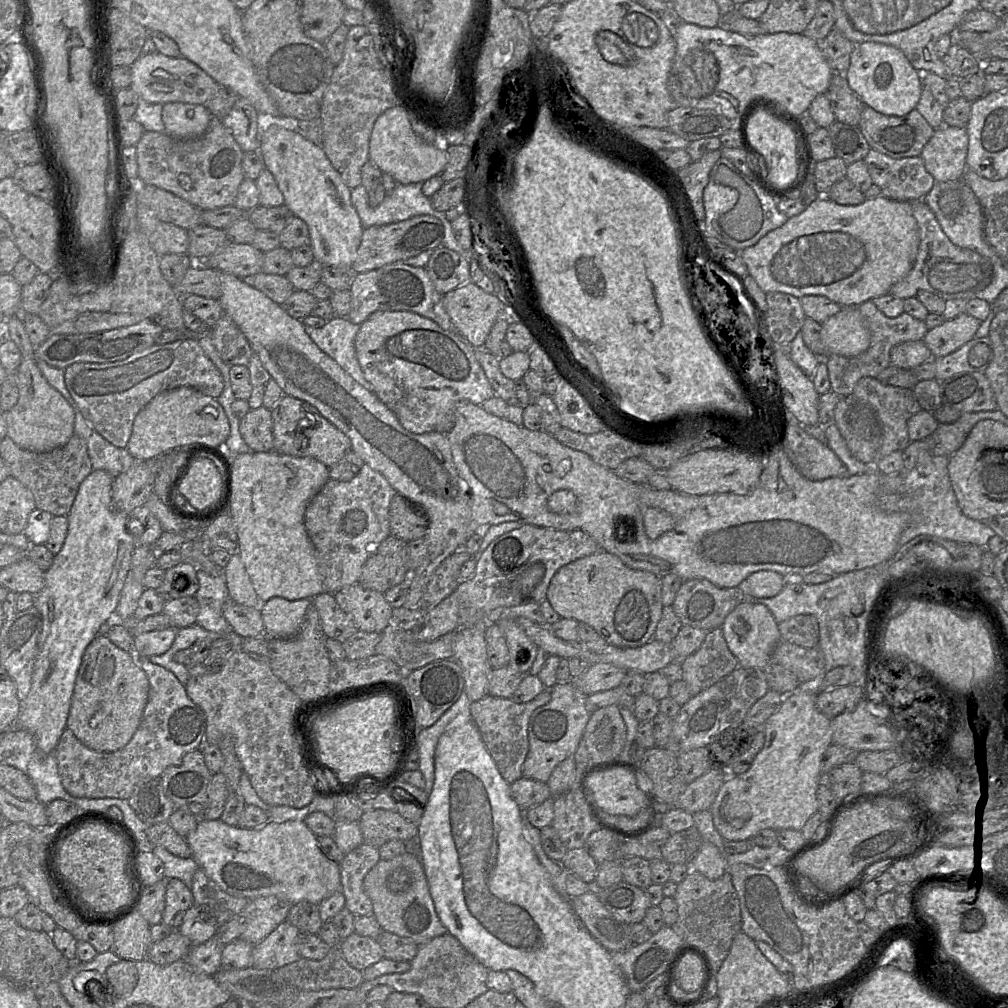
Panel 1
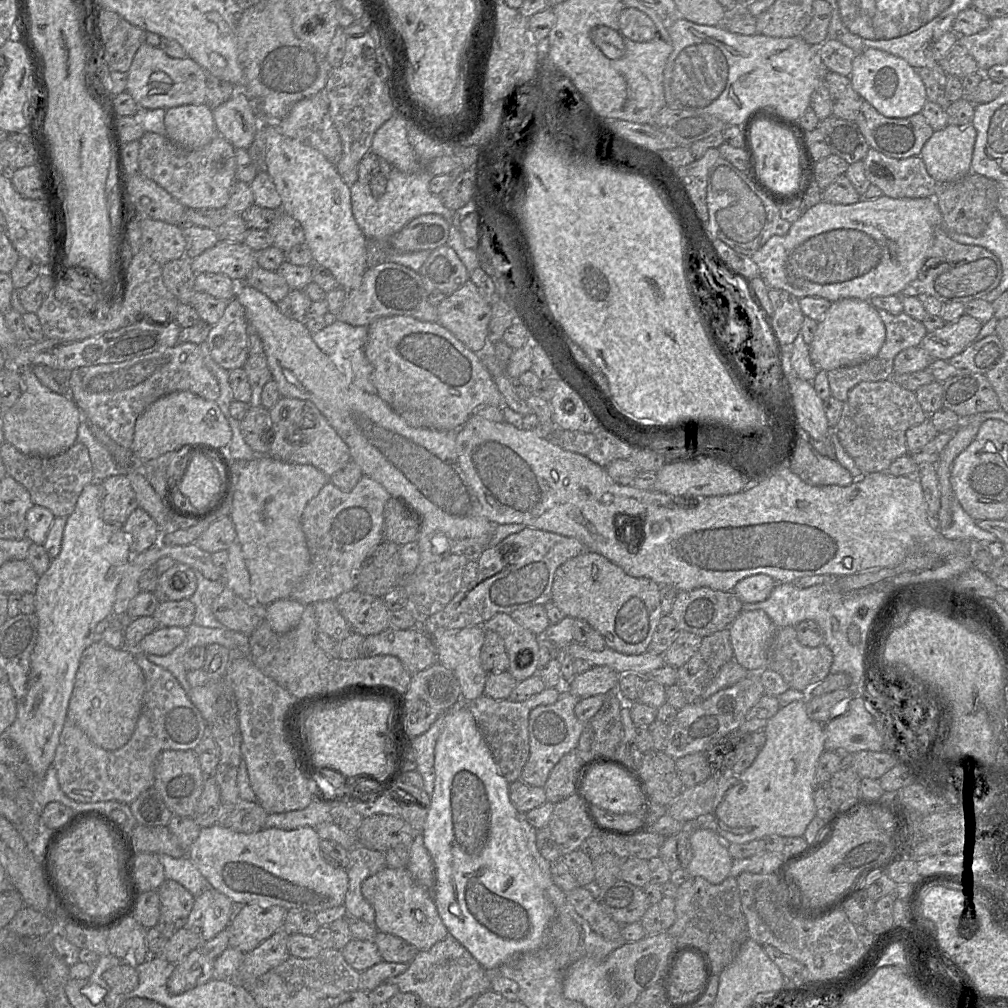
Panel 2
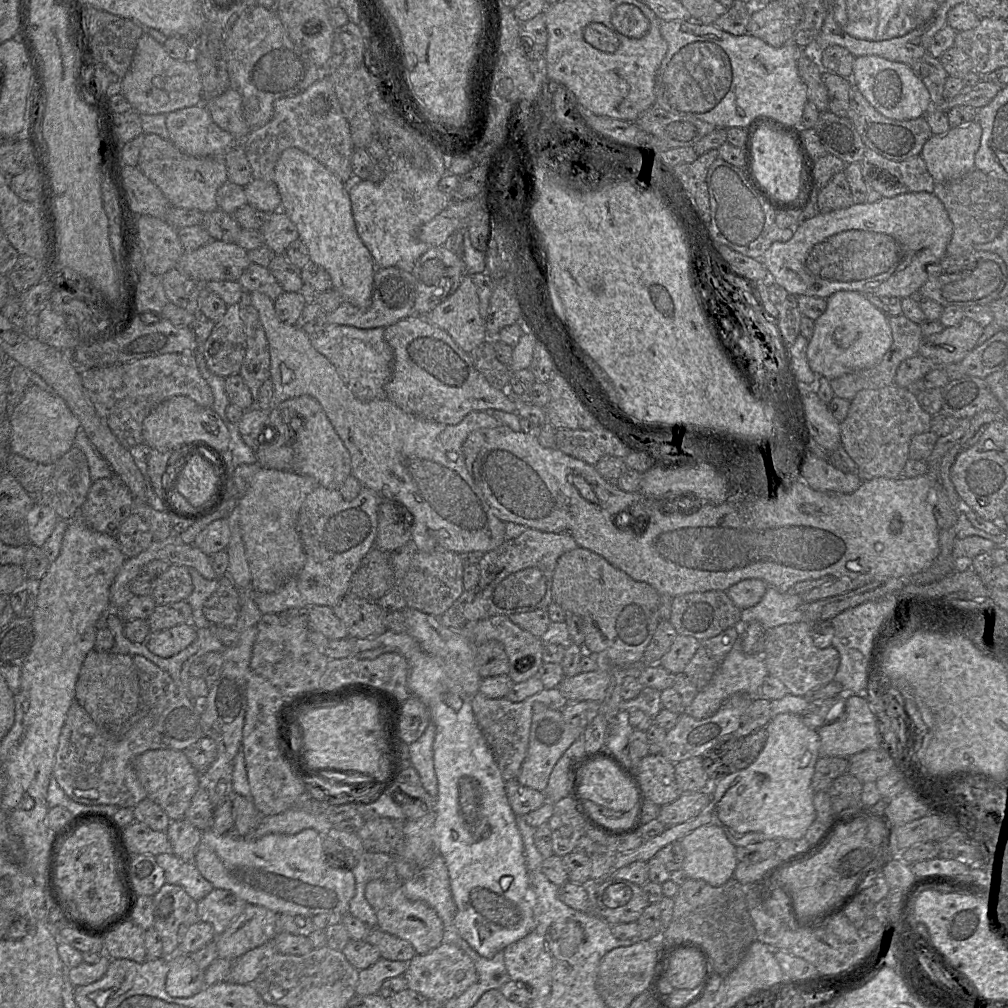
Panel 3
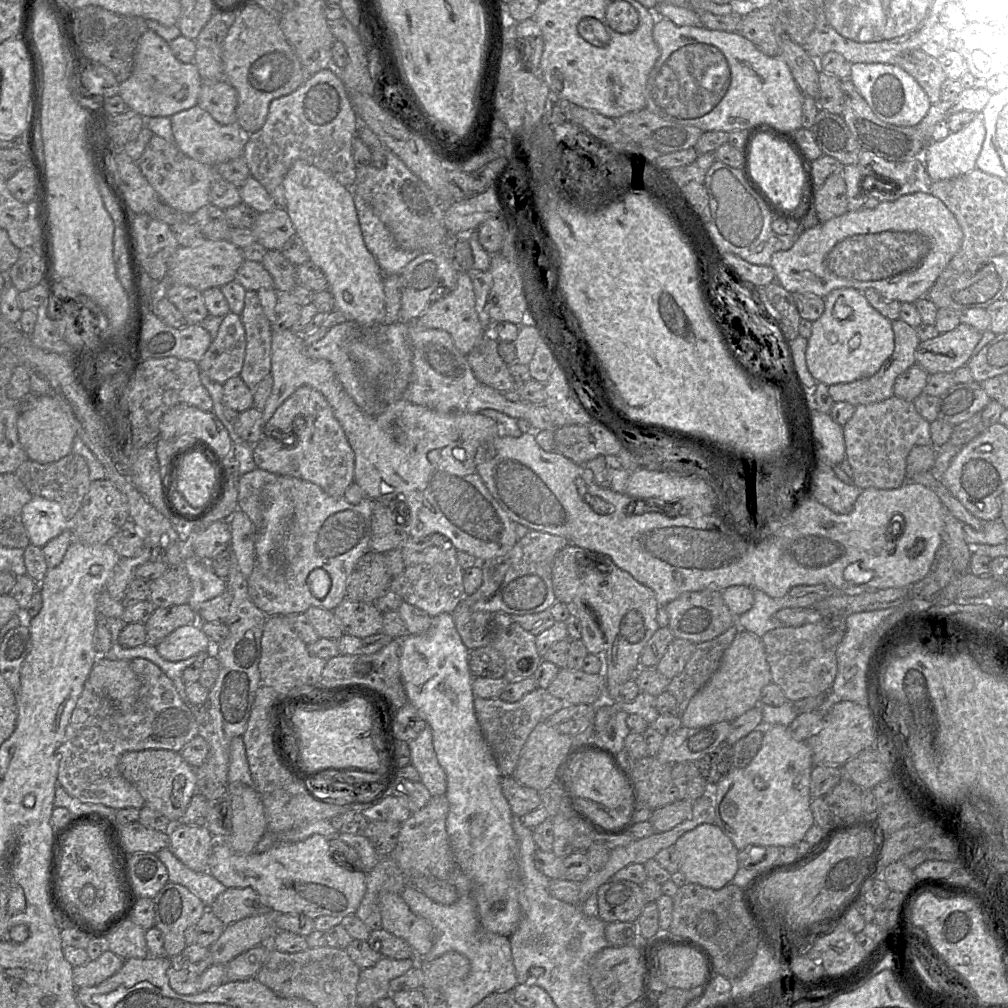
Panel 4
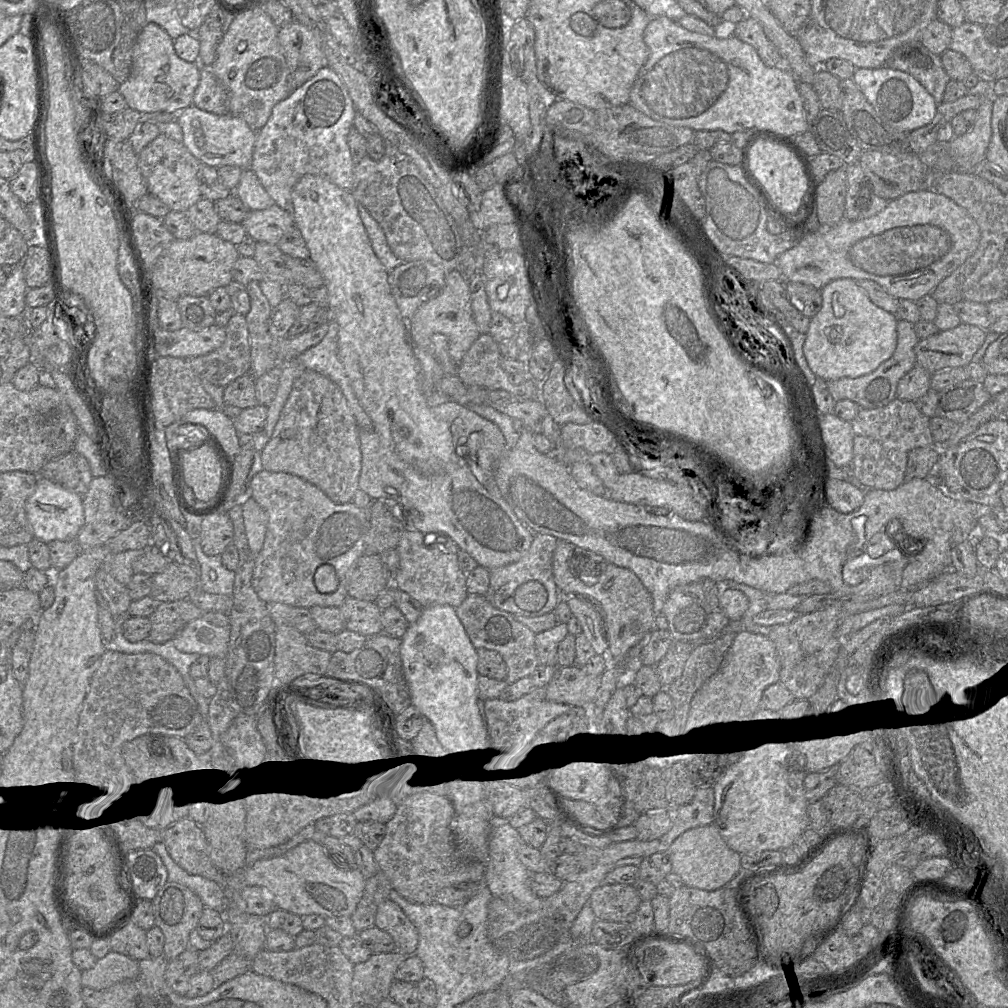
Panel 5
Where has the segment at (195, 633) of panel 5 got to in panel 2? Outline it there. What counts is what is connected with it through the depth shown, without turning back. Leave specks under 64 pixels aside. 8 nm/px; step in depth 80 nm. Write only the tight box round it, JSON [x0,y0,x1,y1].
[136,627,185,656]

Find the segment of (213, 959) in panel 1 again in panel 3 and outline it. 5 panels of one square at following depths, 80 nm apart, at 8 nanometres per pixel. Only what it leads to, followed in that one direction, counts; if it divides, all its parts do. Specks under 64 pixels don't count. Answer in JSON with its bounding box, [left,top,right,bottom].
[165,954,205,998]

